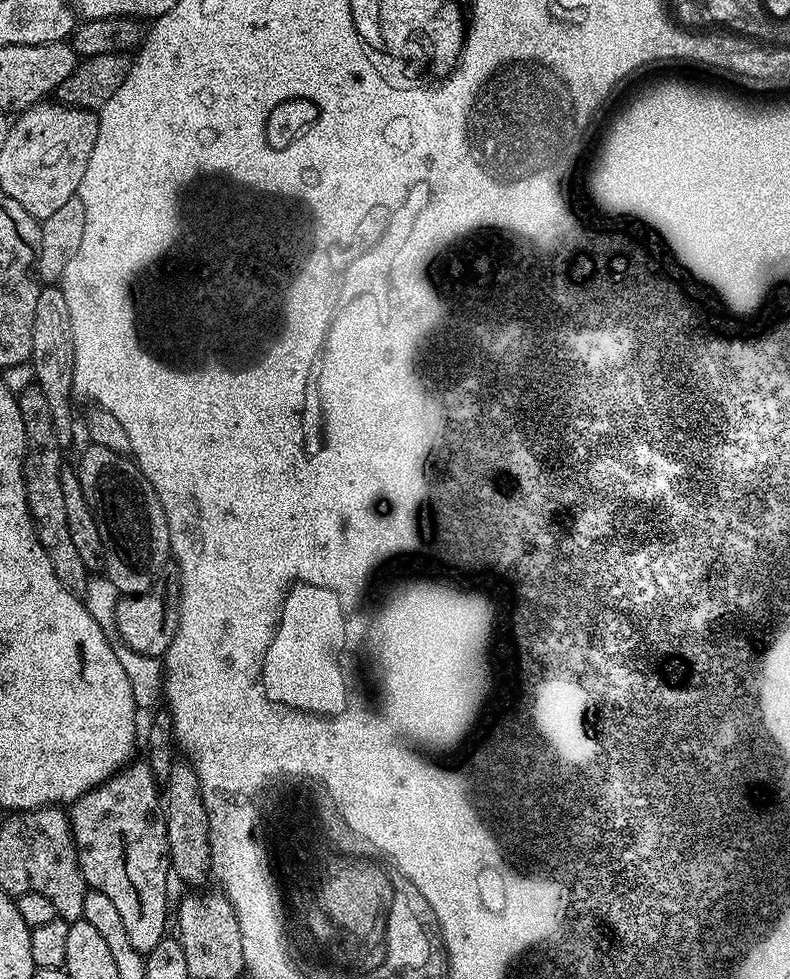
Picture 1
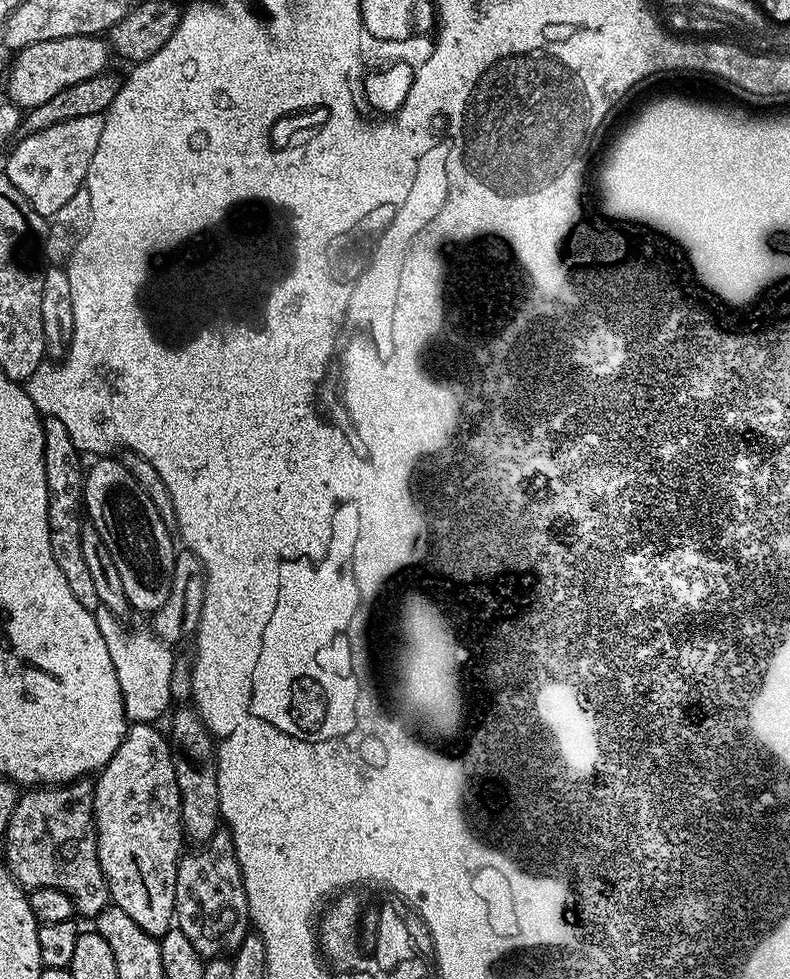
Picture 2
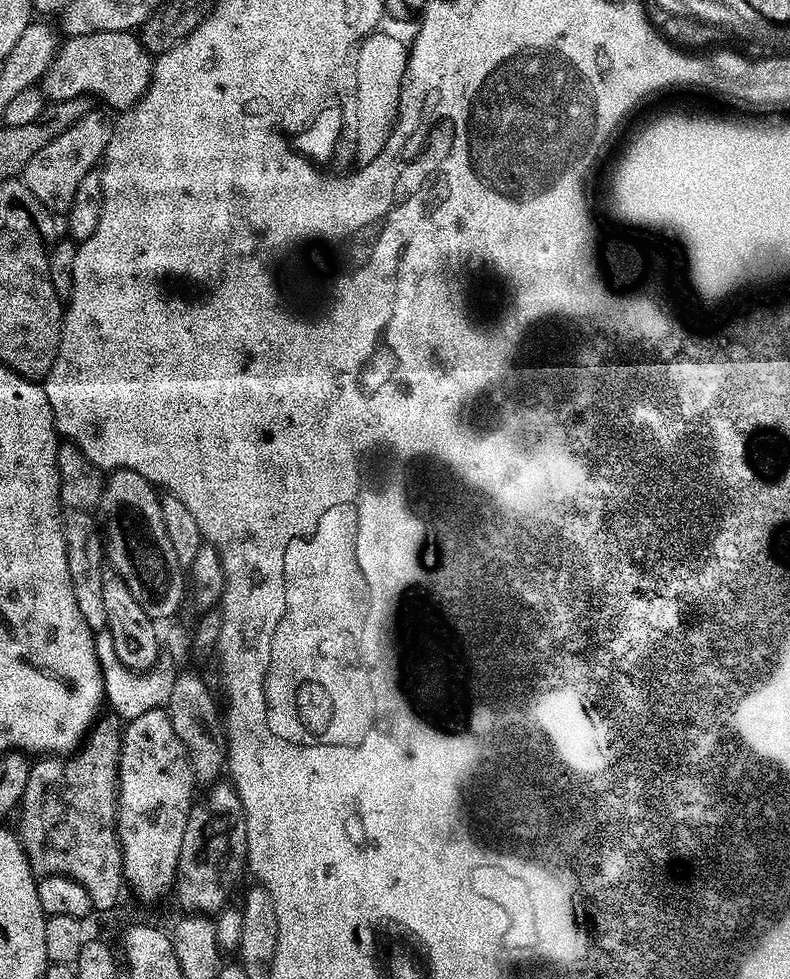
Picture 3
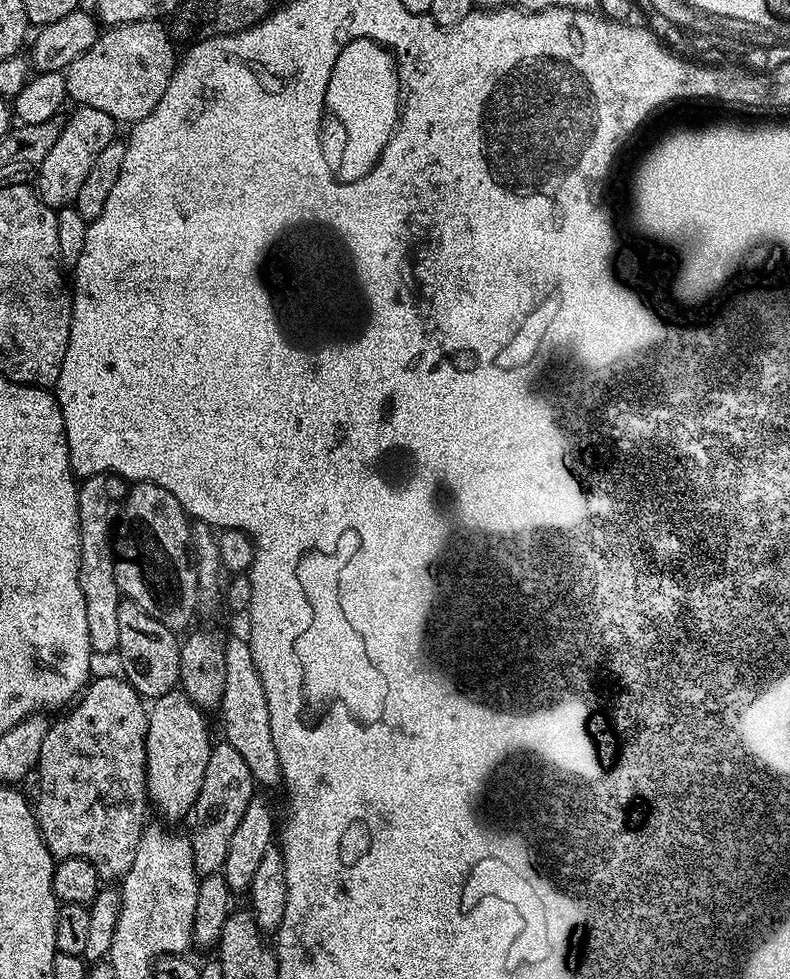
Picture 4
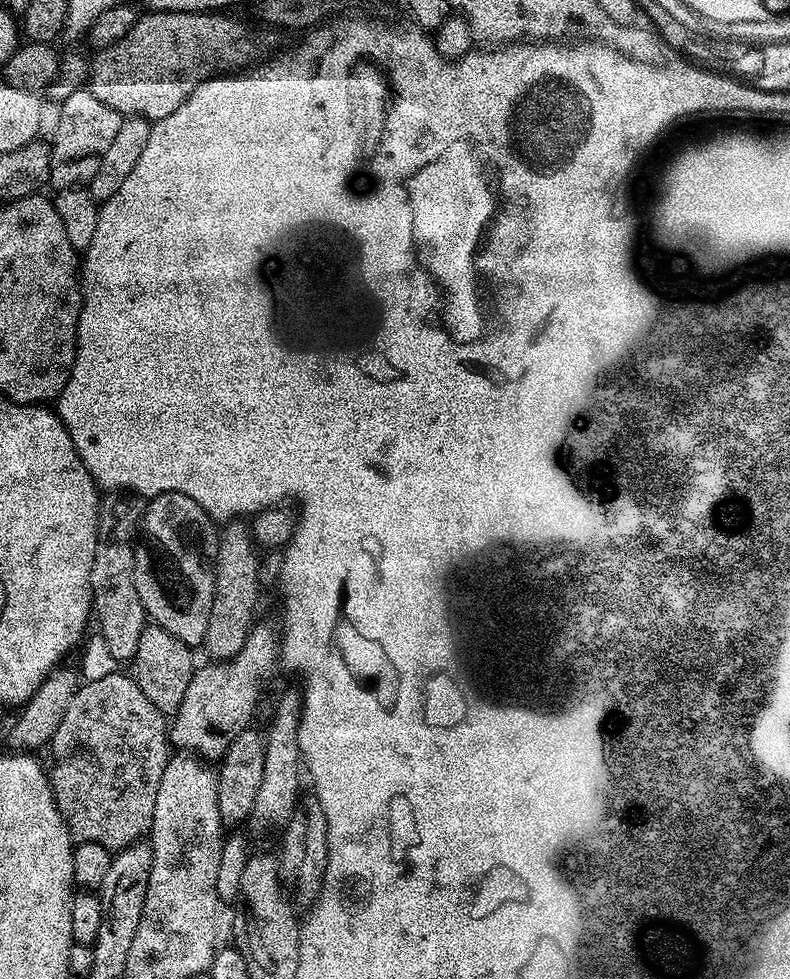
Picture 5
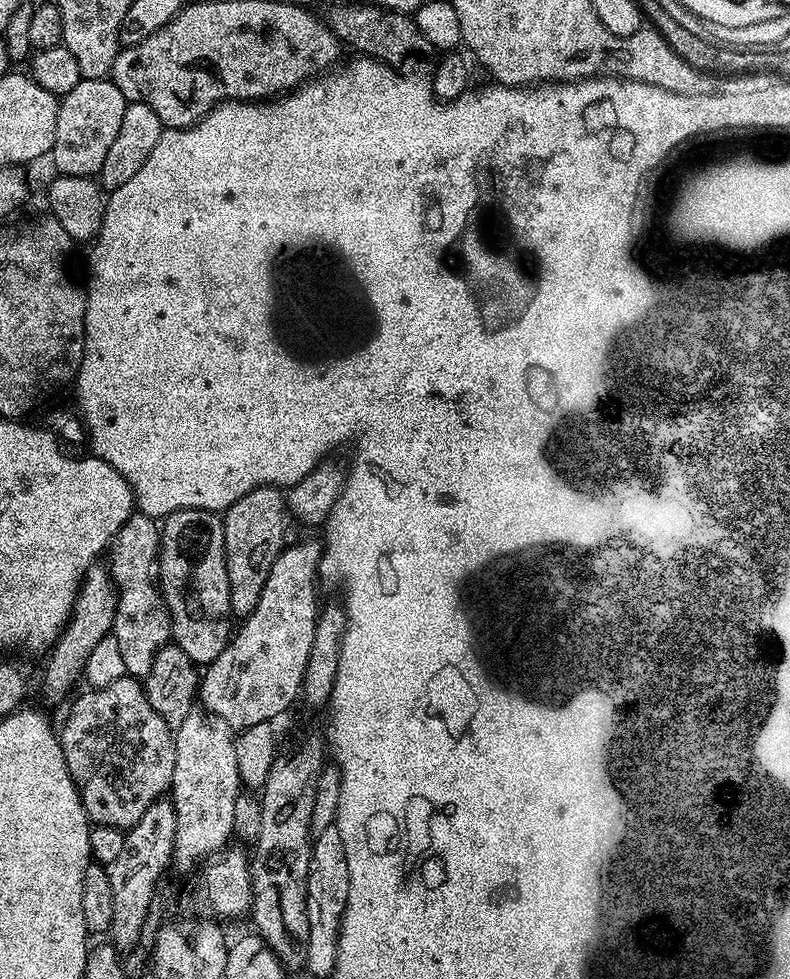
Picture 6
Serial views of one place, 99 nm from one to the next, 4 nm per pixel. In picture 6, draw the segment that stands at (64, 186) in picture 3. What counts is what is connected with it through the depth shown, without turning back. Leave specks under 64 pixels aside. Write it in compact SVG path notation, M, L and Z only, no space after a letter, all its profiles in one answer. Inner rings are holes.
M110 78L102 80L80 81L69 93L59 97L60 109L56 119L54 146L50 153L50 161L61 176L95 177L100 171L102 162L106 162L106 153L122 126L122 114L126 114L129 101L118 90L118 86Z

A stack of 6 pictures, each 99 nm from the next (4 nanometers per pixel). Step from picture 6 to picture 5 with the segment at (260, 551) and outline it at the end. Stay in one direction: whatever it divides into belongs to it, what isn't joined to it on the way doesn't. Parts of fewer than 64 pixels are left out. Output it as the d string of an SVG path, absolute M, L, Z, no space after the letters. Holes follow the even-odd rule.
M232 522L228 529L221 531L216 545L216 585L214 586L214 606L210 610L210 626L206 626L206 638L202 645L208 651L207 659L229 660L242 650L248 641L248 634L254 627L252 615L260 600L260 560L256 557L257 541L249 525Z

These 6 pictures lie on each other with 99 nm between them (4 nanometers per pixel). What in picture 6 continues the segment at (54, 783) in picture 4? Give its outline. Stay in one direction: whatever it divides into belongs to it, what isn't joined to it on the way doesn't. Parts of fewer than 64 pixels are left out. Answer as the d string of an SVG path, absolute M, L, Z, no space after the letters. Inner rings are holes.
M127 674L110 682L105 688L85 690L72 704L64 729L58 735L66 766L72 781L84 799L84 809L93 825L114 826L129 829L134 827L156 800L171 789L174 778L174 754L176 737L158 711L147 700L143 683Z

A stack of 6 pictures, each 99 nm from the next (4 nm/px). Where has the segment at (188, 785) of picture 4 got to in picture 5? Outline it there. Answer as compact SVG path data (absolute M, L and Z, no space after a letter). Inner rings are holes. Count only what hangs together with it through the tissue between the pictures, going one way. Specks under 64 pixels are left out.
M257 623L234 658L205 663L205 668L197 667L181 705L170 720L168 739L171 747L195 754L205 762L219 761L230 744L250 728L252 715L264 692L264 683L275 674L279 664L280 637L277 629Z

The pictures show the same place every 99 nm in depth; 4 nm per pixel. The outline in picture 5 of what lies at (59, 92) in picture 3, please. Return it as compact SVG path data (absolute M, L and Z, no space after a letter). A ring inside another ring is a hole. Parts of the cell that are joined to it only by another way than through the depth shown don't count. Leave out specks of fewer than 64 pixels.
M154 12L141 15L134 26L118 42L99 49L90 60L90 71L86 81L89 92L106 102L110 110L120 113L121 117L141 116L143 120L155 122L174 114L190 94L202 82L211 80L217 74L236 74L251 69L273 55L277 33L255 23L247 24L236 14L219 12Z

